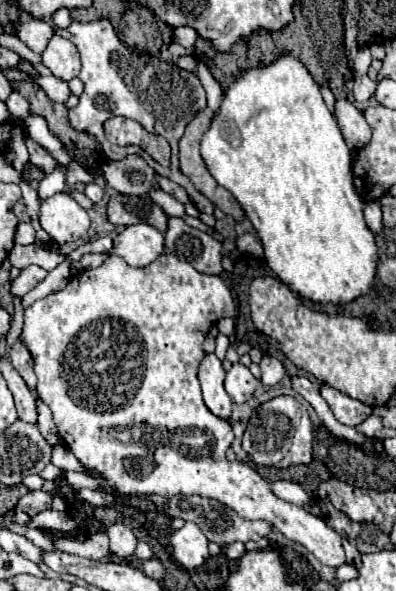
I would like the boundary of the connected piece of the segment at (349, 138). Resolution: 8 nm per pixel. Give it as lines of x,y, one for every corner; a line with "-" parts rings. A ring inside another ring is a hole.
338,98
334,110
336,110
336,122
342,130
342,136
346,138
346,144
350,148
362,148
372,136
372,130
366,124
362,112
346,98

